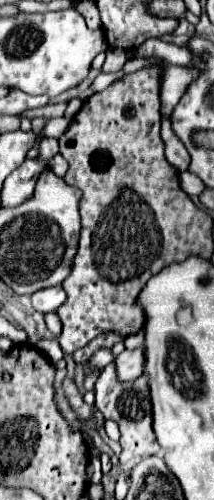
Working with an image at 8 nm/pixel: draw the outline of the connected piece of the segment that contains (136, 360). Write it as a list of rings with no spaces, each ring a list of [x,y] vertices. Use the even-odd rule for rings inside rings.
[[[138,347],[134,351],[122,351],[116,359],[116,373],[118,381],[134,381],[144,371],[144,347]]]

